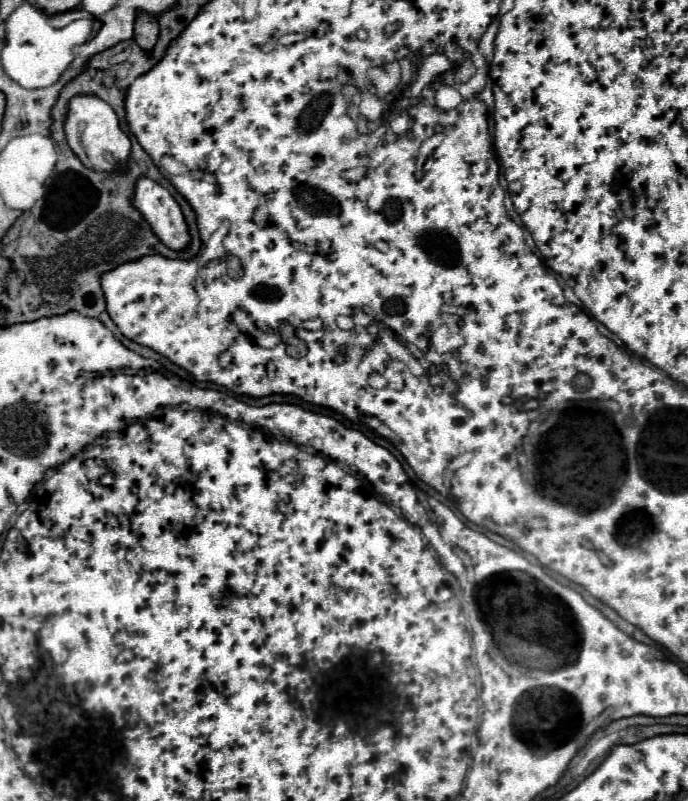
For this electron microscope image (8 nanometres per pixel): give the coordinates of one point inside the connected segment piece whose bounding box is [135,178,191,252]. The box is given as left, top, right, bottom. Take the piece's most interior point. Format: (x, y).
(158, 206)

